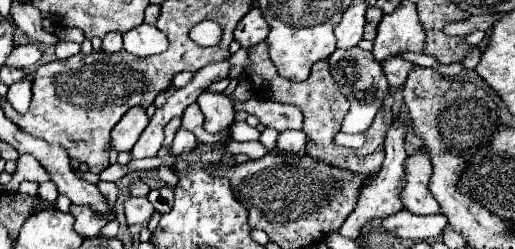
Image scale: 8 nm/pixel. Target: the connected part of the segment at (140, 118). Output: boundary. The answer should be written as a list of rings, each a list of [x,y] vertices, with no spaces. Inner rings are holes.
[[[131,108],[111,130],[111,144],[115,152],[129,152],[139,140],[143,128],[147,128],[149,118],[143,108]]]

